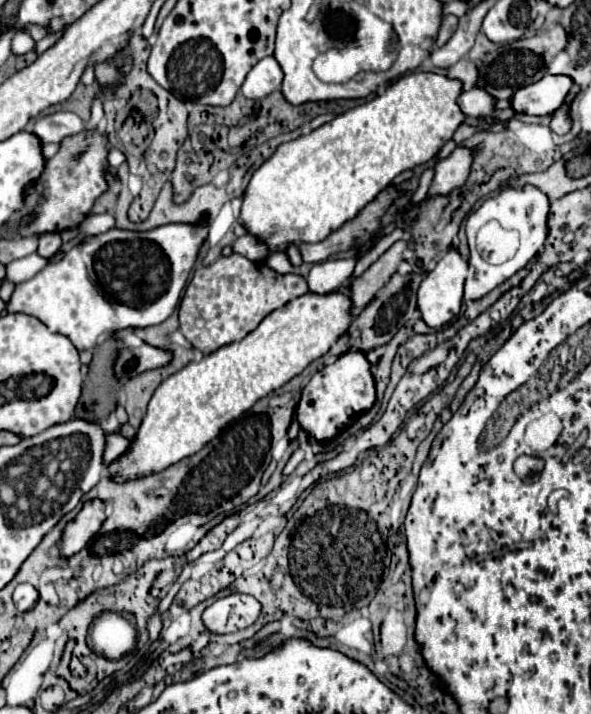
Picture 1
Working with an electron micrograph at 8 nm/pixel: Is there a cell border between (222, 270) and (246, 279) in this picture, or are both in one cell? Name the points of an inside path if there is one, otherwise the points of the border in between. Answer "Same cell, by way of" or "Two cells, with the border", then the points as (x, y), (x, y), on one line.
Same cell, by way of (244, 275)

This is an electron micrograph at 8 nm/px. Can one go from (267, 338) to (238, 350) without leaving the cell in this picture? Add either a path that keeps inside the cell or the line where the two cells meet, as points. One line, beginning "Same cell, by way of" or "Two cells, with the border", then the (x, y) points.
Same cell, by way of (252, 347)

